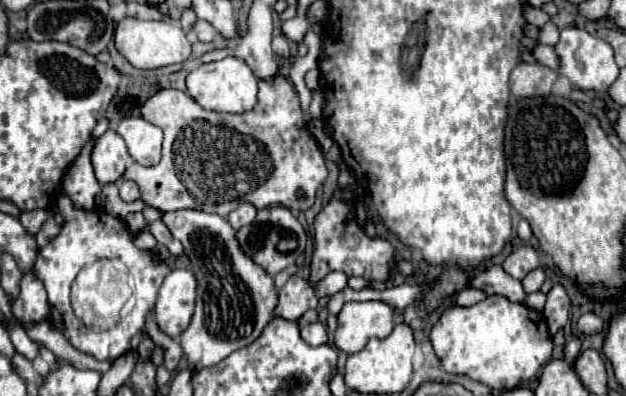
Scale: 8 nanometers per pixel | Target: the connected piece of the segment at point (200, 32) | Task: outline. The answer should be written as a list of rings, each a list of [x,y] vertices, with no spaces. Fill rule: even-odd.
[[[197,21],[195,29],[193,29],[193,35],[195,35],[199,41],[205,41],[205,43],[211,43],[211,41],[219,39],[215,27],[211,27],[207,21]]]

